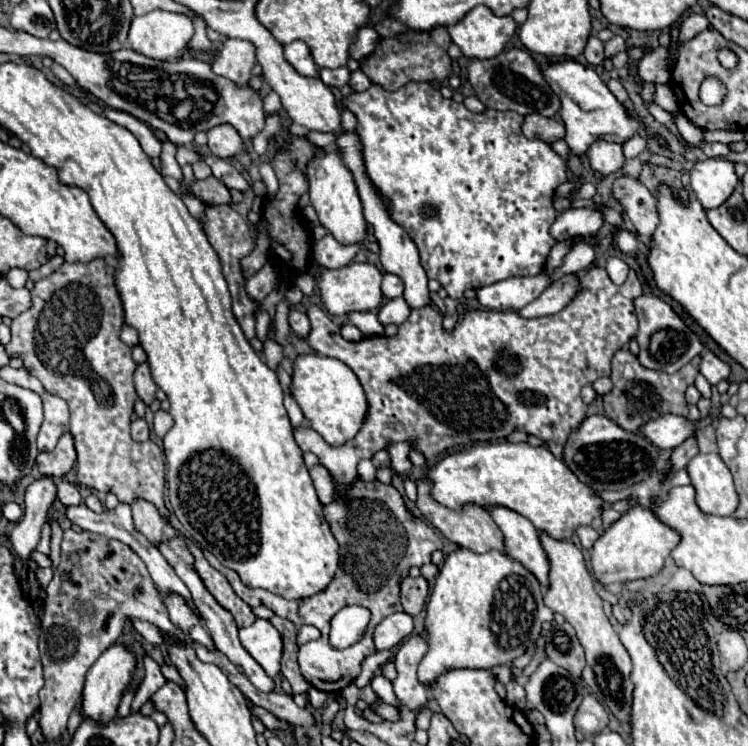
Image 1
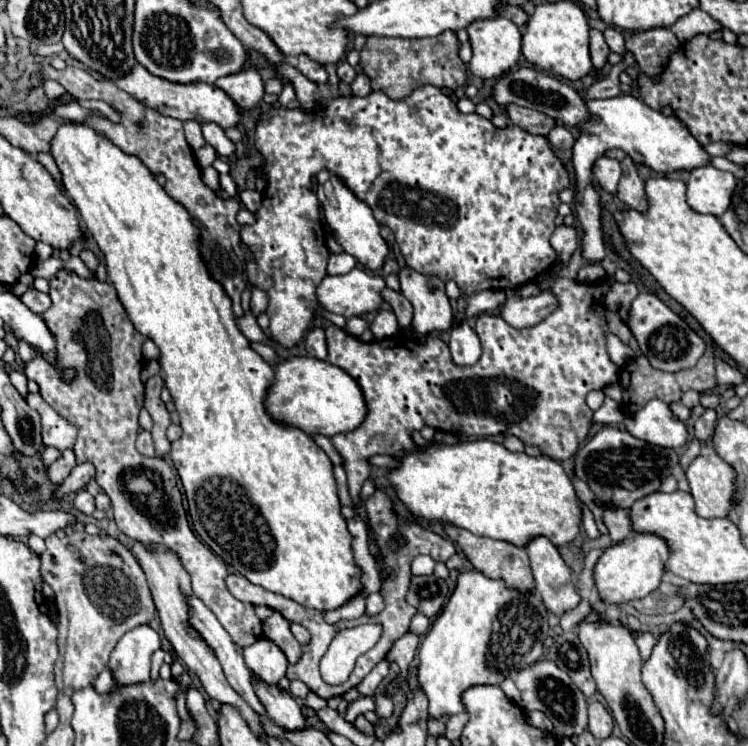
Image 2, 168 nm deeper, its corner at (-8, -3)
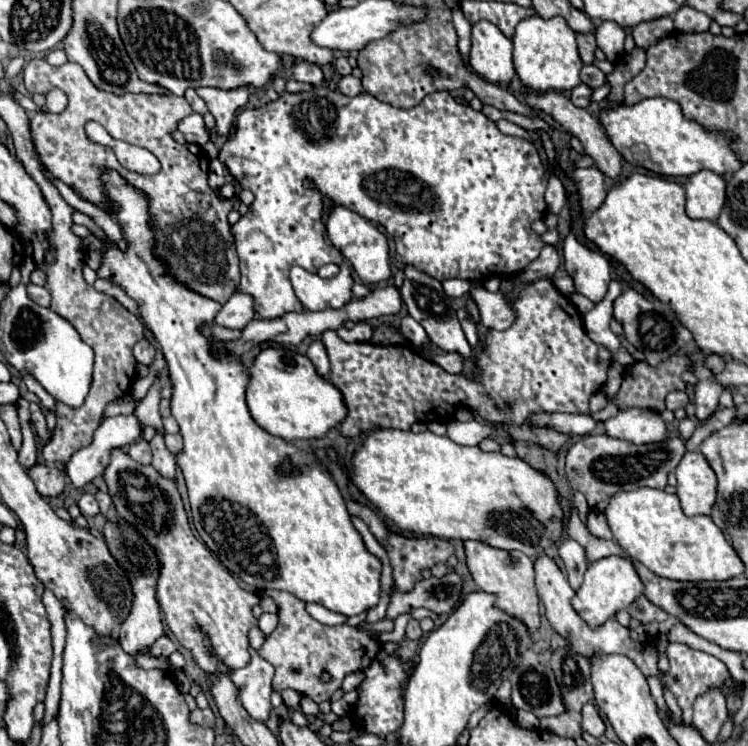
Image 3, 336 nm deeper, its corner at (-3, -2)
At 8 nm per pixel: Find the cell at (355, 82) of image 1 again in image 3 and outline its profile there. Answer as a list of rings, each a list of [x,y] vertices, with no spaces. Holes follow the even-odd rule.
[[[353,74],[343,76],[343,78],[339,80],[339,92],[343,92],[345,96],[357,96],[361,90],[363,90],[361,80],[359,80],[359,78],[355,78]]]

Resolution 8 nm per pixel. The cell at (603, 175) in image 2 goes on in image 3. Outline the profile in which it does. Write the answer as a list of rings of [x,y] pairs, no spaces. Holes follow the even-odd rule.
[[[595,166],[581,168],[581,170],[573,172],[573,180],[575,180],[575,186],[577,186],[583,216],[589,216],[591,212],[595,212],[603,204],[603,200],[607,196],[603,178],[605,178],[603,172]]]

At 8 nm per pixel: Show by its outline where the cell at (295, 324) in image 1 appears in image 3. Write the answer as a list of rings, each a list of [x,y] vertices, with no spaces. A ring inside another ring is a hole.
[[[317,340],[317,342],[313,342],[313,344],[309,346],[307,356],[309,356],[309,360],[313,362],[315,370],[317,370],[323,378],[327,378],[331,368],[329,368],[329,358],[327,358],[327,352],[325,352],[325,346],[323,346],[321,340]]]

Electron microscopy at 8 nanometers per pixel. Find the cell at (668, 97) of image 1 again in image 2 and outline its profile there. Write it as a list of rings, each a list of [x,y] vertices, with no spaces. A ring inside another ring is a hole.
[[[650,29],[638,31],[626,41],[626,51],[636,57],[640,71],[650,78],[662,73],[668,57],[680,49],[680,41],[672,35],[670,29]]]

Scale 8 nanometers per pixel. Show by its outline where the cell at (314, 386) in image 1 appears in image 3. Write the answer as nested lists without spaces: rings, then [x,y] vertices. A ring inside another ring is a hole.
[[[281,346],[263,348],[255,356],[249,368],[249,384],[245,398],[253,420],[265,432],[283,440],[323,438],[333,426],[343,420],[343,416],[347,416],[341,392],[329,380],[321,378],[315,372],[311,360]]]

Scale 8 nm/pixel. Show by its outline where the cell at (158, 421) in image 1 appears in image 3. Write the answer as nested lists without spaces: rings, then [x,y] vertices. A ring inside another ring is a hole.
[[[165,434],[165,446],[173,456],[177,456],[183,450],[183,440],[179,434]]]

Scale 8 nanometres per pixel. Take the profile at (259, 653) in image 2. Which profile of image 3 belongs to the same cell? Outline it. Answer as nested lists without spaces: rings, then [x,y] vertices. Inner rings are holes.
[[[251,650],[251,662],[245,668],[239,668],[231,674],[233,684],[239,690],[239,698],[243,708],[251,714],[253,720],[267,722],[271,714],[271,680],[273,668],[267,660],[263,660],[255,650]]]

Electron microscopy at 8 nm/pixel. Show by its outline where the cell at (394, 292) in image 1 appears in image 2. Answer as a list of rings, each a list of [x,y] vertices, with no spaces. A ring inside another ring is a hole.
[[[388,287],[382,291],[382,297],[384,297],[384,301],[388,301],[392,305],[400,327],[408,327],[412,321],[412,303],[400,291],[394,291]]]

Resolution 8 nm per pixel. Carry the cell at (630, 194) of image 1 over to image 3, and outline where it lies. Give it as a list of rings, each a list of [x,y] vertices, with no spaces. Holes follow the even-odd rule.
[[[545,92],[545,94],[529,94],[527,96],[527,104],[531,108],[537,108],[537,110],[543,110],[547,114],[551,114],[567,132],[571,132],[573,136],[577,136],[585,148],[585,152],[595,160],[595,166],[607,174],[609,178],[617,178],[619,172],[621,172],[621,154],[615,150],[615,146],[607,140],[601,124],[583,108],[577,108],[571,104],[571,100],[567,96],[563,96],[561,92]]]

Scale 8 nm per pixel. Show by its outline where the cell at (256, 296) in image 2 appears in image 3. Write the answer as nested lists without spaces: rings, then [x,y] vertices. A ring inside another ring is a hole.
[[[235,292],[217,312],[215,324],[231,330],[241,330],[253,320],[253,298],[241,292]]]

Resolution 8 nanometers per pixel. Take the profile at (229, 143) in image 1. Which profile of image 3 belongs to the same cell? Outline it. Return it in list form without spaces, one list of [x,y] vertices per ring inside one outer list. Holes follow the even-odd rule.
[[[193,112],[193,114],[185,116],[183,120],[179,120],[177,130],[185,136],[185,140],[187,140],[189,144],[195,142],[195,144],[203,146],[203,144],[209,142],[209,134],[207,134],[207,130],[205,130],[205,122],[203,122],[201,114],[197,114],[197,112]]]

